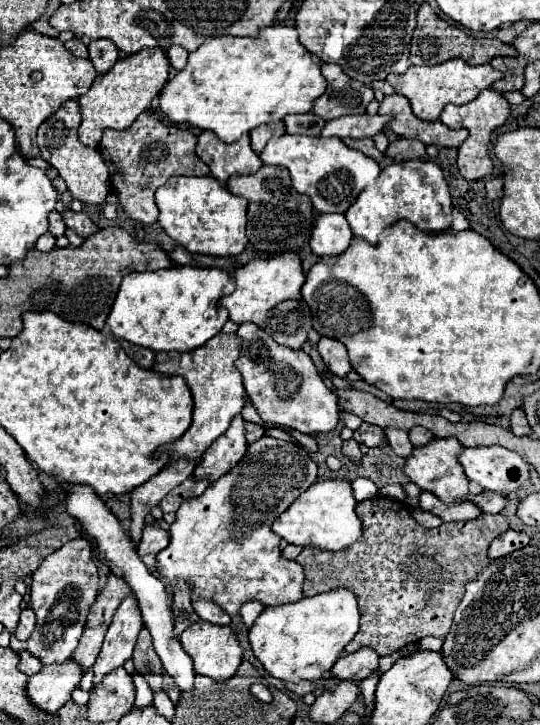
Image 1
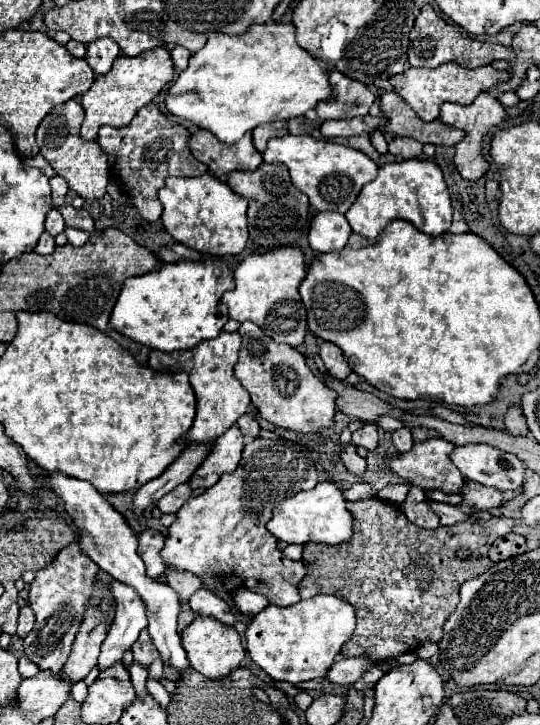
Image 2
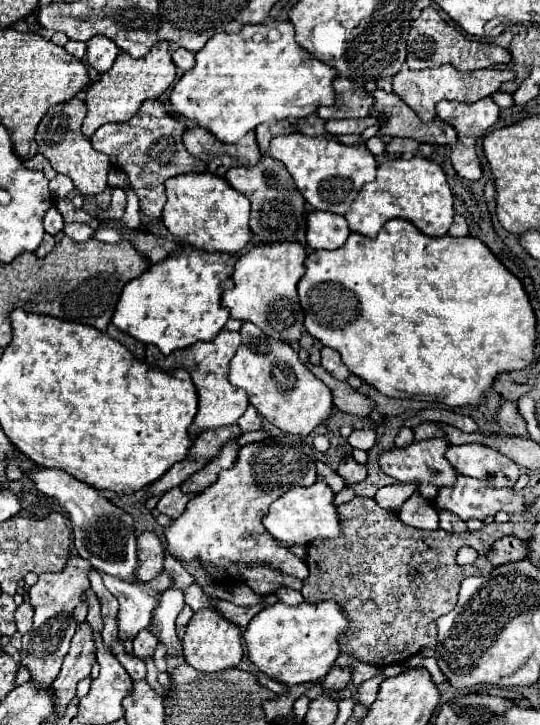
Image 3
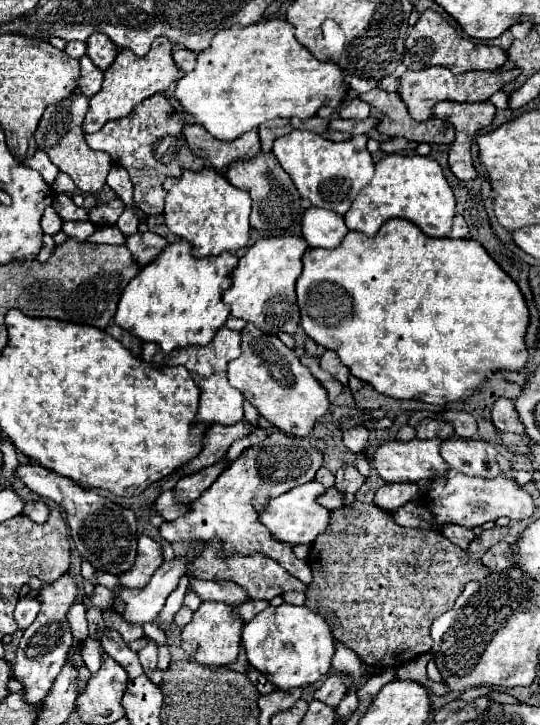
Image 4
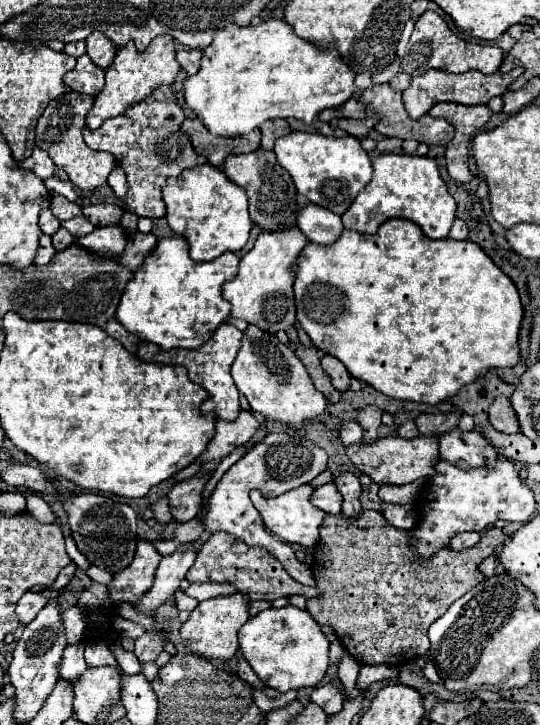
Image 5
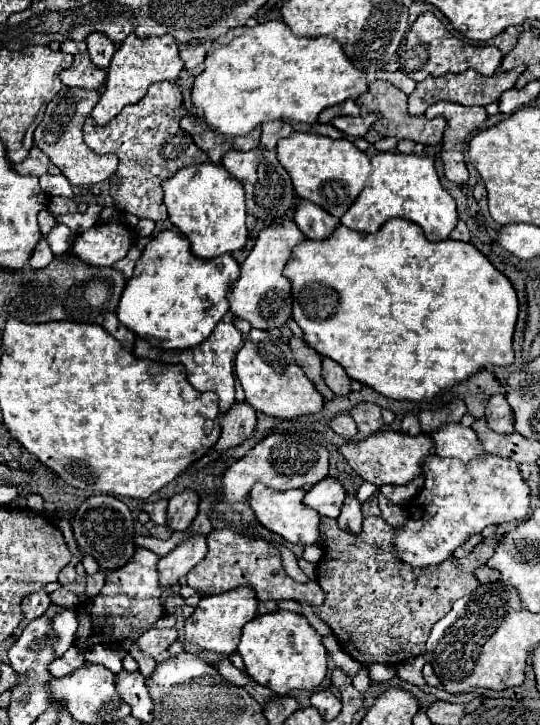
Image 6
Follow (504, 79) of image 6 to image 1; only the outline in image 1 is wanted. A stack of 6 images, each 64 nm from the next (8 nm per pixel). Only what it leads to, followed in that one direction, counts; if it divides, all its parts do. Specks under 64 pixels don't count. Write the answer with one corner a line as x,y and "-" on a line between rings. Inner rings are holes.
460,58
442,62
438,66
410,66
406,74
390,74
386,80
394,86
394,90
402,96
406,96
412,104
412,112
420,120
436,120
446,104
468,104
472,102
482,90
490,88
496,80
504,78
502,72
494,70
490,64
484,66
470,66

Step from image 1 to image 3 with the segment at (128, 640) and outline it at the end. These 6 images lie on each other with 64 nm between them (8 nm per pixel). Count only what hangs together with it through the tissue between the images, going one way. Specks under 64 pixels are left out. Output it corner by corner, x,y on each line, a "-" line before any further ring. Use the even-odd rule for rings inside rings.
166,570
142,586
124,582
124,580
120,580
116,576
108,576
108,574
104,574
102,580
104,580
104,586
120,602
118,630
120,630
122,642
126,638
134,638
140,630
150,626
160,594
172,586
172,576

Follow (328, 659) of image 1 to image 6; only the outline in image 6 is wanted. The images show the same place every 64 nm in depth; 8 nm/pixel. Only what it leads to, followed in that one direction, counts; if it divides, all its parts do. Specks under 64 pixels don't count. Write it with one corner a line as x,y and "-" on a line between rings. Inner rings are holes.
286,610
262,614
248,622
242,630
238,654
244,660
246,674
280,696
292,690
314,690
322,684
328,670
328,654
320,642
320,634
308,624
304,616

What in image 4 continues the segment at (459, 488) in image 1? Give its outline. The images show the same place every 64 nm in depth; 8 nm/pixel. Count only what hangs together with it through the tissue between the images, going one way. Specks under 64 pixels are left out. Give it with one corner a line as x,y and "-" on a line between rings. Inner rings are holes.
414,438
410,442
392,440
376,448
376,452
364,452
366,460
378,472
378,476
386,482
420,482
420,480
436,480
436,476
444,476
448,472
448,464
440,456
442,440
420,440

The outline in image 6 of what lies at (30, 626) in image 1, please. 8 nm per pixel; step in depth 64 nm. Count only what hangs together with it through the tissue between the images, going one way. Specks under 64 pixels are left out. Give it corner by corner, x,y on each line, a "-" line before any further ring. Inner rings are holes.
38,590
38,592
34,592
34,594
30,594
30,596
26,596
26,598
22,600
24,618
26,618
26,620
40,618
40,616
48,610
48,606
50,606
50,596
48,596
48,592

